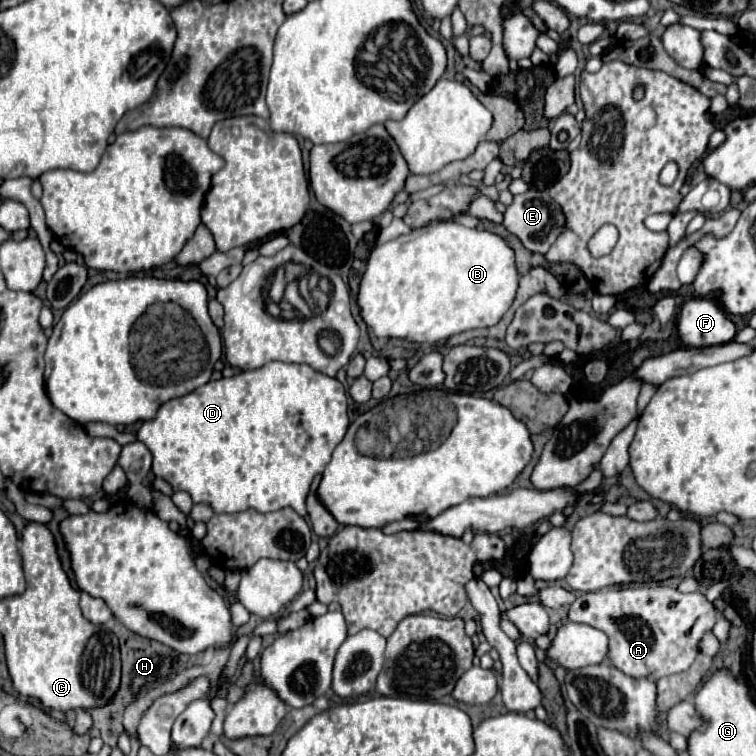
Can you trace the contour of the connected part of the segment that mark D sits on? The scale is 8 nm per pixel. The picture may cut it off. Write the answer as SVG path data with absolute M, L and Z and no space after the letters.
M271 361L259 369L253 371L243 371L235 377L229 379L219 379L219 381L209 381L203 387L197 387L193 393L179 397L179 399L171 399L167 403L163 403L157 411L157 417L151 421L145 421L141 425L141 429L137 431L137 439L141 443L147 445L147 449L153 453L153 473L161 479L165 479L167 483L171 483L173 491L187 491L195 503L209 503L213 507L215 513L237 513L237 511L245 511L245 509L257 509L261 513L269 513L269 511L277 511L283 507L291 507L295 509L301 517L307 515L305 509L305 501L311 489L311 483L315 479L315 475L319 475L325 465L331 461L331 453L333 449L341 443L345 431L349 427L349 419L347 419L347 395L343 385L333 379L327 377L319 371L315 371L309 365L295 365L295 363L283 363L283 361Z

